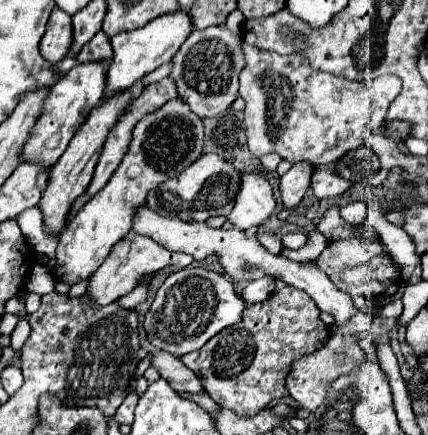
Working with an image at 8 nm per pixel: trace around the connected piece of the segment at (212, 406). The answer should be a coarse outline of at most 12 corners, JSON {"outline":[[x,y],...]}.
{"outline":[[179,393],[193,400],[212,417],[219,405],[208,394]]}

